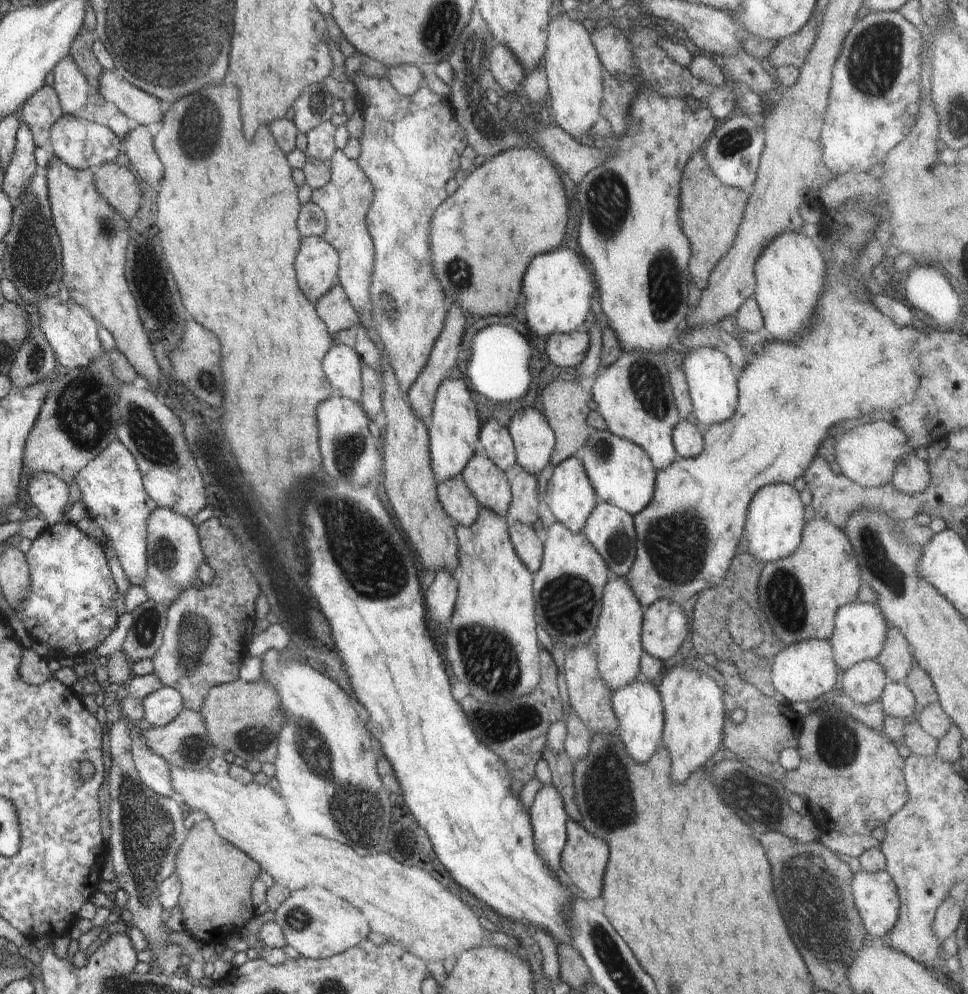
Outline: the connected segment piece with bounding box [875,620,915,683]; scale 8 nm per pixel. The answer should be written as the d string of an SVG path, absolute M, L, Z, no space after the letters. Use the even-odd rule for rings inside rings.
M886 622L887 636L875 662L883 669L886 679L890 683L902 682L913 666L911 650L904 634L894 624Z

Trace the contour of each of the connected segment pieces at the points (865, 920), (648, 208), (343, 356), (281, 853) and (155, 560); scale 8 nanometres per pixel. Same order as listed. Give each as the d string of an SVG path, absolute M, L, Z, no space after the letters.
M860 871L851 881L853 900L864 930L872 937L887 936L899 918L901 903L896 884L886 871Z
M642 86L638 96L634 96L630 114L632 122L626 136L618 140L618 152L610 160L598 164L578 184L578 246L594 270L593 279L598 284L600 306L622 351L664 353L678 333L678 324L691 310L687 301L691 284L688 268L690 248L678 220L678 186L684 164L710 140L721 121L712 116L712 112L700 100L690 97L660 98L660 94L656 94L652 88Z
M338 343L332 345L328 354L322 360L322 370L330 386L332 386L334 393L340 394L350 400L358 403L362 400L362 357L356 352L355 349L346 346L345 344Z
M169 765L169 772L175 794L177 790L177 799L186 803L191 812L206 814L213 823L217 836L254 860L259 865L260 872L270 875L275 884L290 892L310 886L328 888L336 896L356 906L368 920L369 928L373 932L382 935L386 942L396 944L421 959L425 964L428 961L444 963L448 958L458 958L460 950L470 950L488 944L488 932L482 928L476 916L478 913L460 898L456 898L456 895L444 888L438 880L434 880L426 870L404 866L392 860L388 854L358 856L346 844L300 831L290 820L279 795L269 785L254 784L253 780L250 784L242 784L227 773L214 773L208 768L180 769Z
M158 506L147 521L147 553L147 578L141 586L148 600L160 605L171 605L184 590L194 586L192 581L197 578L199 568L205 562L197 528L191 520Z

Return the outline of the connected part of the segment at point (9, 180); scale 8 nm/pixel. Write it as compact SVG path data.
M21 122L16 131L16 146L6 168L6 178L3 180L3 191L11 198L13 205L18 204L20 194L32 182L34 174L39 170L34 158L36 148L32 133L26 123Z

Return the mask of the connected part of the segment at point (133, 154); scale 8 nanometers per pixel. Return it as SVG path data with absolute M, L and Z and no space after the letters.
M138 124L123 142L124 152L130 159L131 167L135 168L136 174L147 188L157 190L164 176L164 168L155 149L154 137L148 127Z

